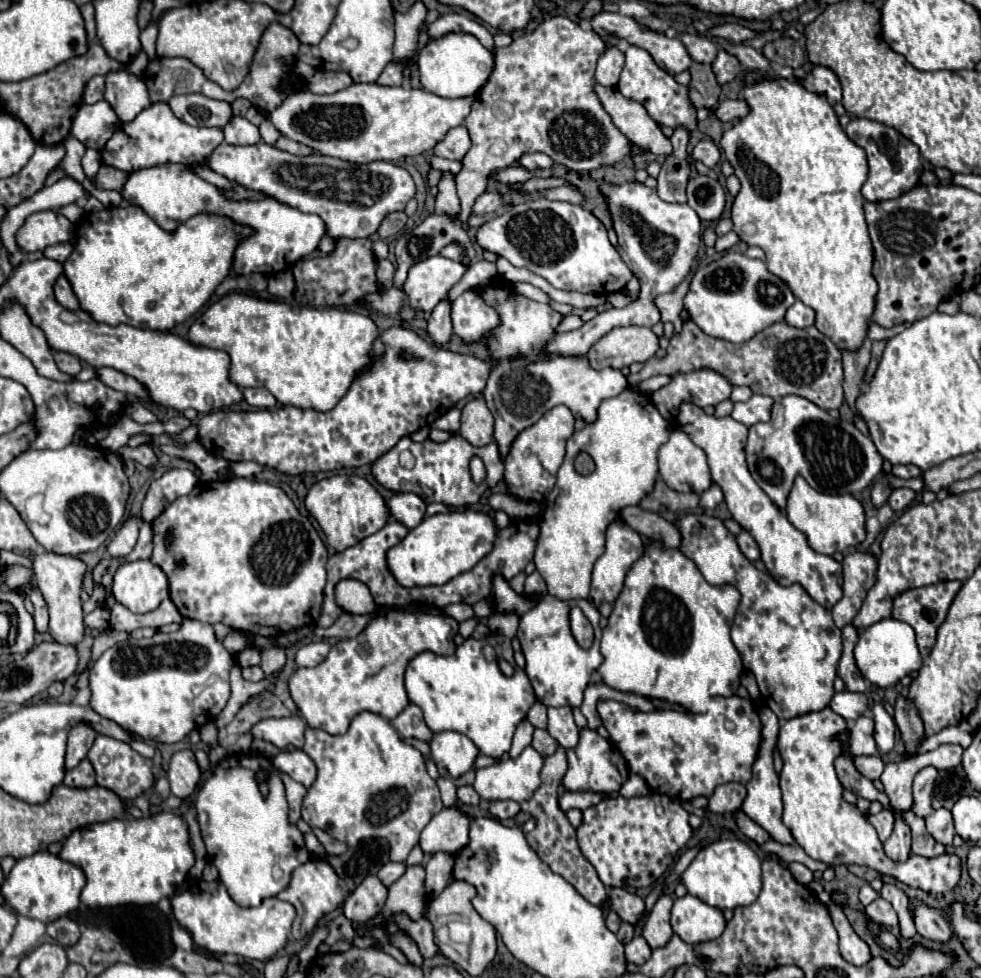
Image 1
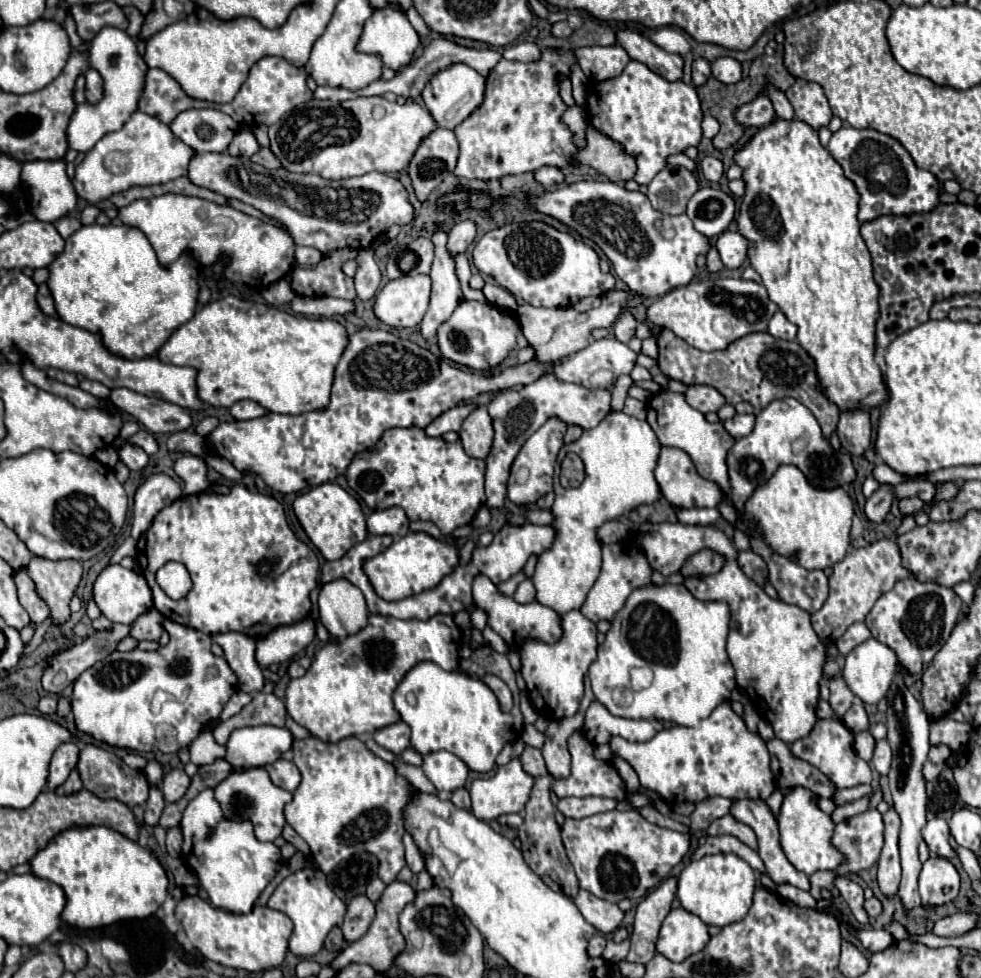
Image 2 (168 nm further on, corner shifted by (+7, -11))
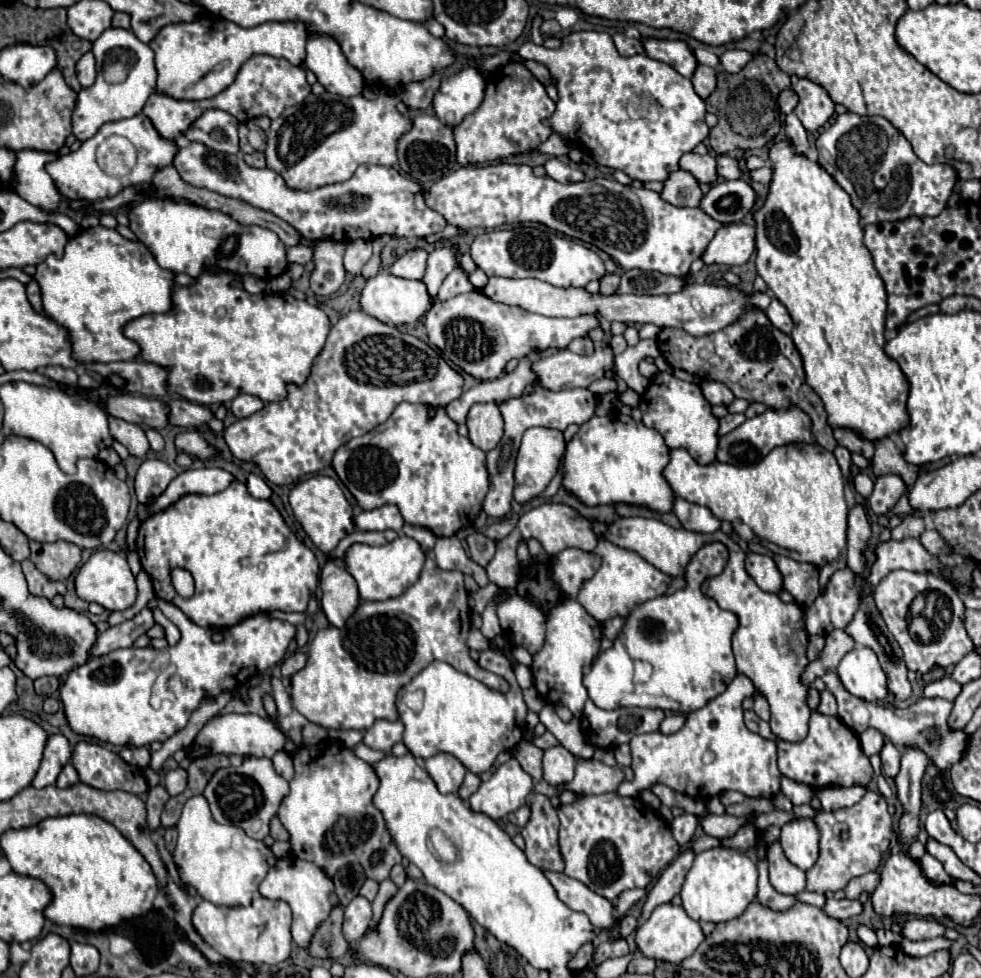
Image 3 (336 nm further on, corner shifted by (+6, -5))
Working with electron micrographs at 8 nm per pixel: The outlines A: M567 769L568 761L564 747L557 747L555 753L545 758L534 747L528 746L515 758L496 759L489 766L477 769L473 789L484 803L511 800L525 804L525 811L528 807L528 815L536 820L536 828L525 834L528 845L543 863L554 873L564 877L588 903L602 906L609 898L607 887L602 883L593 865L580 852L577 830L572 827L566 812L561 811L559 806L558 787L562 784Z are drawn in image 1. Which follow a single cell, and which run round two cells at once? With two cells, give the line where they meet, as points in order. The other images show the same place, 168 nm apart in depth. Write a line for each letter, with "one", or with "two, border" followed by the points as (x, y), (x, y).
A: two, border (545, 758), (539, 773), (539, 785), (525, 804)

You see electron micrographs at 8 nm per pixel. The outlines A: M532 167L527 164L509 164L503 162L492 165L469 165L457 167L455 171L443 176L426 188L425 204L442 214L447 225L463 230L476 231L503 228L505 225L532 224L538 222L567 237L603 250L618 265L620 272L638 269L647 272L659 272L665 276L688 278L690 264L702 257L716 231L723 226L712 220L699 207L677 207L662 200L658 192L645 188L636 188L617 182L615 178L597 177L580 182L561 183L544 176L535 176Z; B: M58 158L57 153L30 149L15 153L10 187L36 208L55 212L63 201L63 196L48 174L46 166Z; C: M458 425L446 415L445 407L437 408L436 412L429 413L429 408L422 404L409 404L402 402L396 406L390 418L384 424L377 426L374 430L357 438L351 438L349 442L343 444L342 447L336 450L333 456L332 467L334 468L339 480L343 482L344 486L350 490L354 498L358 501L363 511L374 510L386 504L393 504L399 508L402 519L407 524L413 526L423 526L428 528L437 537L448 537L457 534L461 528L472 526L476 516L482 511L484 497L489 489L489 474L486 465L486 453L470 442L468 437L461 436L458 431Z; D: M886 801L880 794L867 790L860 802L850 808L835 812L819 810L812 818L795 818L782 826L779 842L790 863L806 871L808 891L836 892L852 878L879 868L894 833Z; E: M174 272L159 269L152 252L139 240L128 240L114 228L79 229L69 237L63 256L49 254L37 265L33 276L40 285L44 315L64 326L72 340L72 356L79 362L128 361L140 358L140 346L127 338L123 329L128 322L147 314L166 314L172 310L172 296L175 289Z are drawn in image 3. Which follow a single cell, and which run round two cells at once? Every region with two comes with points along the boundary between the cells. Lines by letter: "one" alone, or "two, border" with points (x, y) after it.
A: one
B: one
C: one
D: two, border (813, 817), (818, 828), (818, 857), (805, 870)
E: one

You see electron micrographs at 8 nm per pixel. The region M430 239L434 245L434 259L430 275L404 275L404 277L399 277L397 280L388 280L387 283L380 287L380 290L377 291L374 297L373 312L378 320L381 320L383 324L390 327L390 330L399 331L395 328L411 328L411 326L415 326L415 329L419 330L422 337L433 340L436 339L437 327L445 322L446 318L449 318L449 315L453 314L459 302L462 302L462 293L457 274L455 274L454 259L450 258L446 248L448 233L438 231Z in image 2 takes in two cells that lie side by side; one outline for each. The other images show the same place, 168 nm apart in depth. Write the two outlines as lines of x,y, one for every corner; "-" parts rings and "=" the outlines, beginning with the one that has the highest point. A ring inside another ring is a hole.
438,231
436,234
433,234
433,237
430,239
433,241
434,245
434,259
430,271
432,289
427,312
418,330
422,337
433,340
436,339
437,327
445,322
446,318
449,318
449,315
453,314
459,302
462,302
462,293
457,274
455,274
454,259
450,258
446,248
448,233
=
404,275
397,280
388,280
374,297
374,315
393,331
399,331
395,328
411,328
411,326
419,329
429,306
431,289
430,275

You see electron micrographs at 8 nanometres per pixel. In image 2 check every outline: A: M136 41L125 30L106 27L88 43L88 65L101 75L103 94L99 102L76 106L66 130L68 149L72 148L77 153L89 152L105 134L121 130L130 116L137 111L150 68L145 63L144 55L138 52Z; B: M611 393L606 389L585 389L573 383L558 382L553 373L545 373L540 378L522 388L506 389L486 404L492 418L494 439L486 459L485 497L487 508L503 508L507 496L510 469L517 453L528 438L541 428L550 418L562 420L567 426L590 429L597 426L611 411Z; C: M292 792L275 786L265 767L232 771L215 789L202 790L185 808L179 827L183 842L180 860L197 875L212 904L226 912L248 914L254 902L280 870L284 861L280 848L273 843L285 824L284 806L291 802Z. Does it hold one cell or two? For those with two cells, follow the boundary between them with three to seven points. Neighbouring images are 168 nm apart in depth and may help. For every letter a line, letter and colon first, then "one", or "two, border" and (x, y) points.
A: one
B: one
C: two, border (213, 789), (214, 799), (227, 819), (248, 821), (254, 835), (260, 841), (272, 842)

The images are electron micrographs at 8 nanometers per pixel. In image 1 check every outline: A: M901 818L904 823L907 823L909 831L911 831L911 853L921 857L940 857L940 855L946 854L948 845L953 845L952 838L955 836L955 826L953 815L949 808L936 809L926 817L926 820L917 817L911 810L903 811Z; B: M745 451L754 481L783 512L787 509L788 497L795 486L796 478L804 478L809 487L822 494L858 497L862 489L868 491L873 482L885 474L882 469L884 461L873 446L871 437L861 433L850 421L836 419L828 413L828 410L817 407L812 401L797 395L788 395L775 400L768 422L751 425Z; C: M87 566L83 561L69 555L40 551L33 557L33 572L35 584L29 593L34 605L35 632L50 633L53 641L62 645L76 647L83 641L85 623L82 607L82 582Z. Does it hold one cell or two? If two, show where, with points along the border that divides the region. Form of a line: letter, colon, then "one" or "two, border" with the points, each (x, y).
A: two, border (925, 820), (924, 825), (927, 832), (945, 847)
B: one
C: two, border (34, 587), (40, 592), (46, 605), (48, 613), (47, 630)

